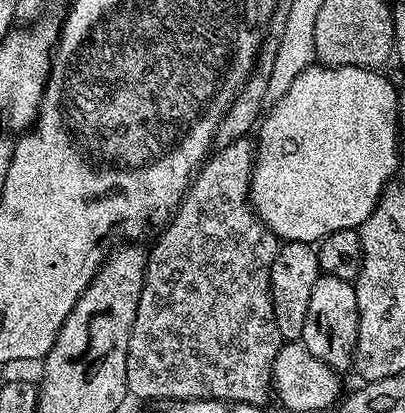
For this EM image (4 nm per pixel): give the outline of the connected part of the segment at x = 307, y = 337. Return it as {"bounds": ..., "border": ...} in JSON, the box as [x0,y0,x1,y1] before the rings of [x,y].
{"bounds":[300,275,359,371],"border":[[[321,275],[318,283],[314,283],[314,292],[310,295],[310,308],[306,311],[306,323],[302,326],[300,341],[306,351],[310,351],[310,355],[322,359],[330,368],[337,371],[351,370],[354,365],[359,322],[355,284],[346,279]]]}

